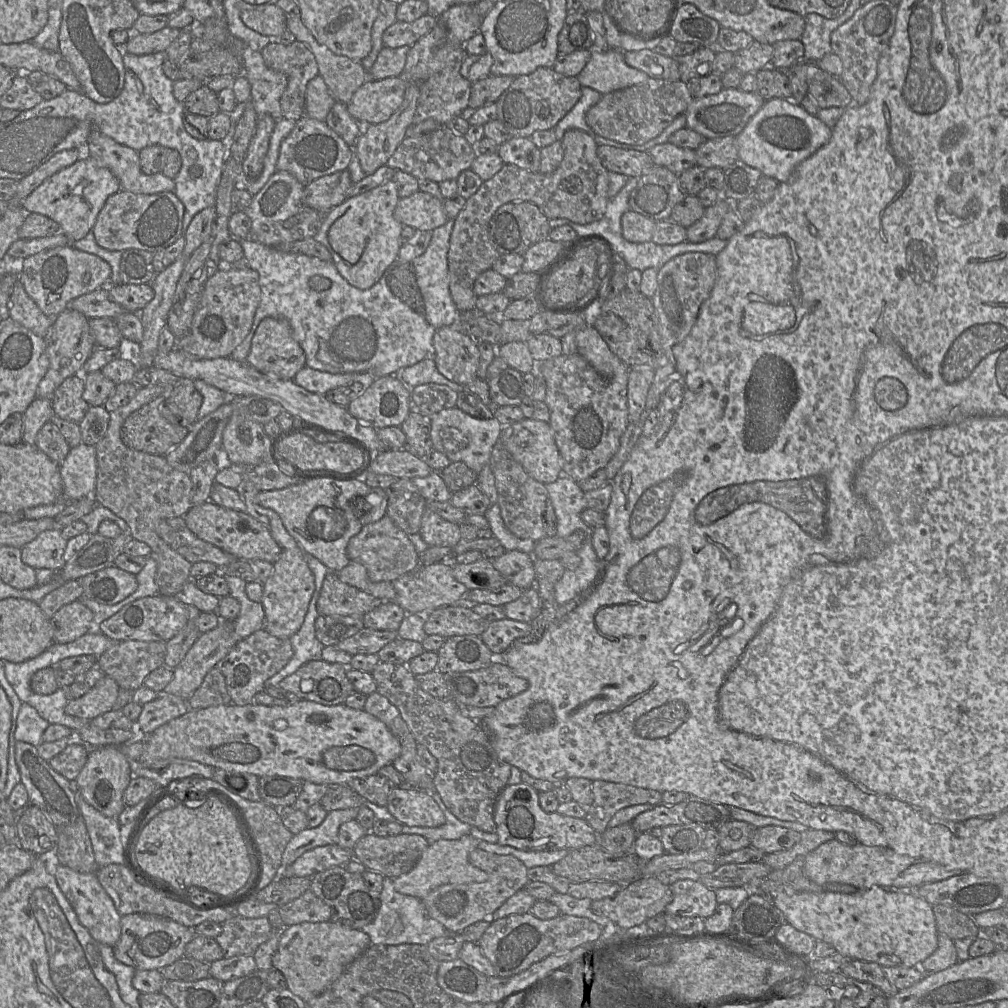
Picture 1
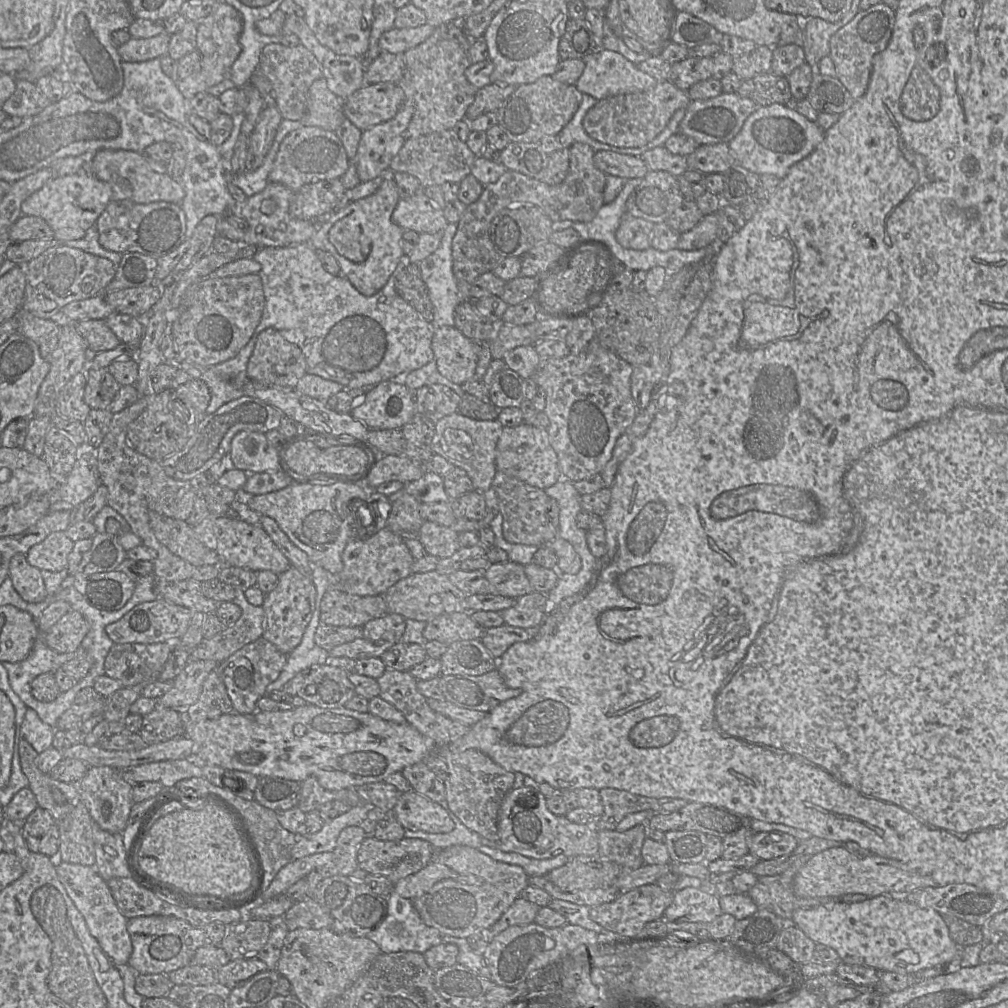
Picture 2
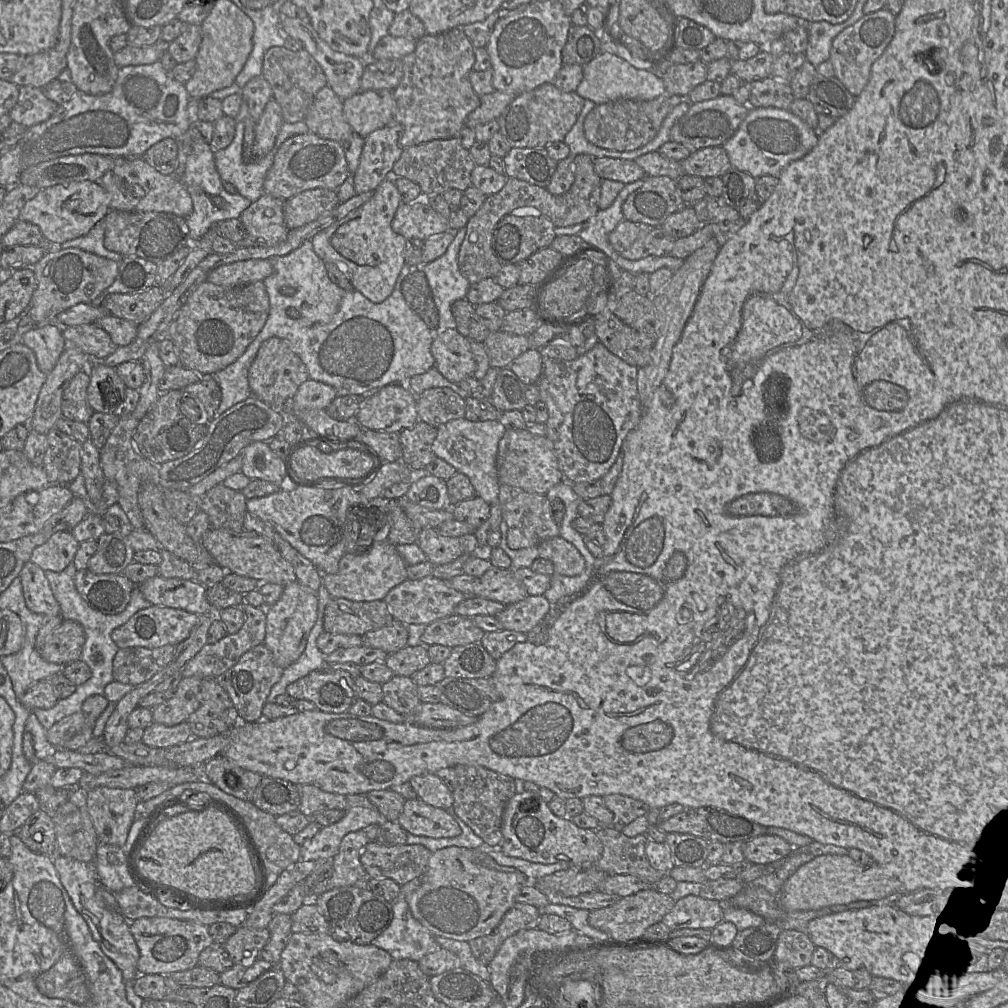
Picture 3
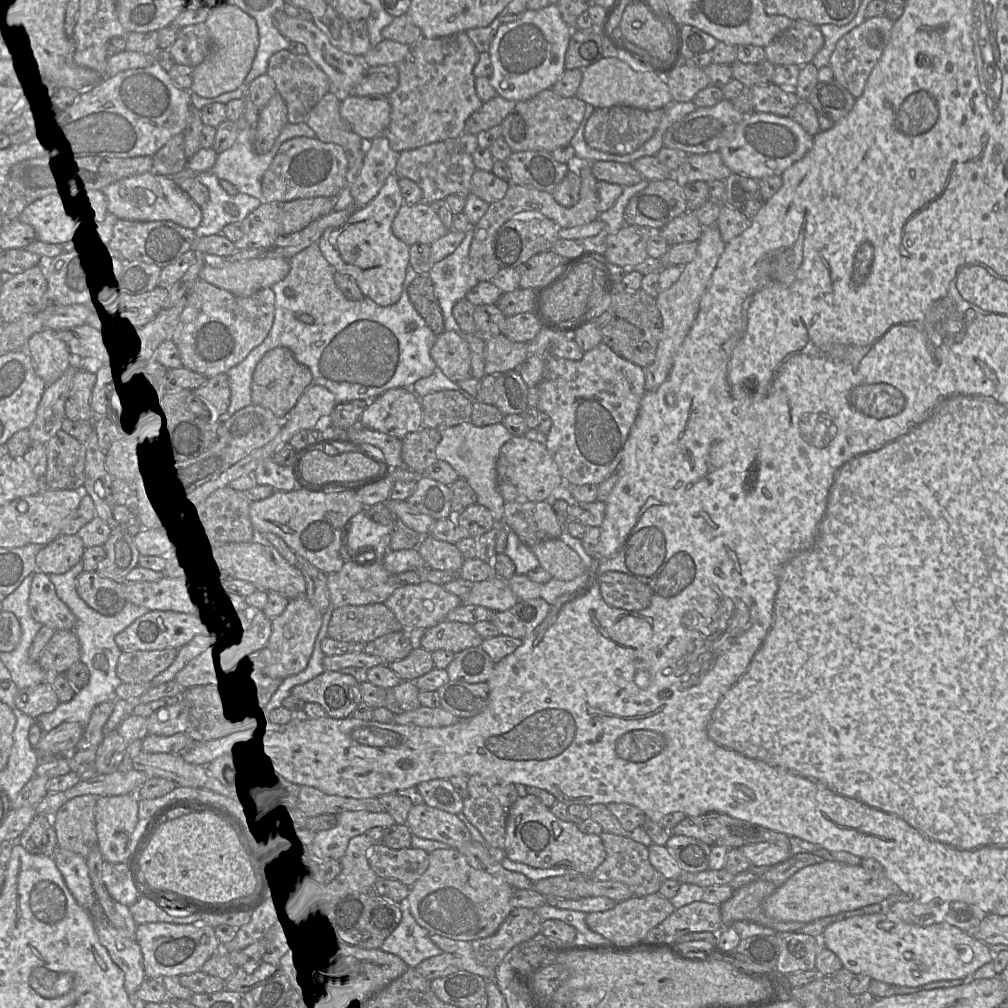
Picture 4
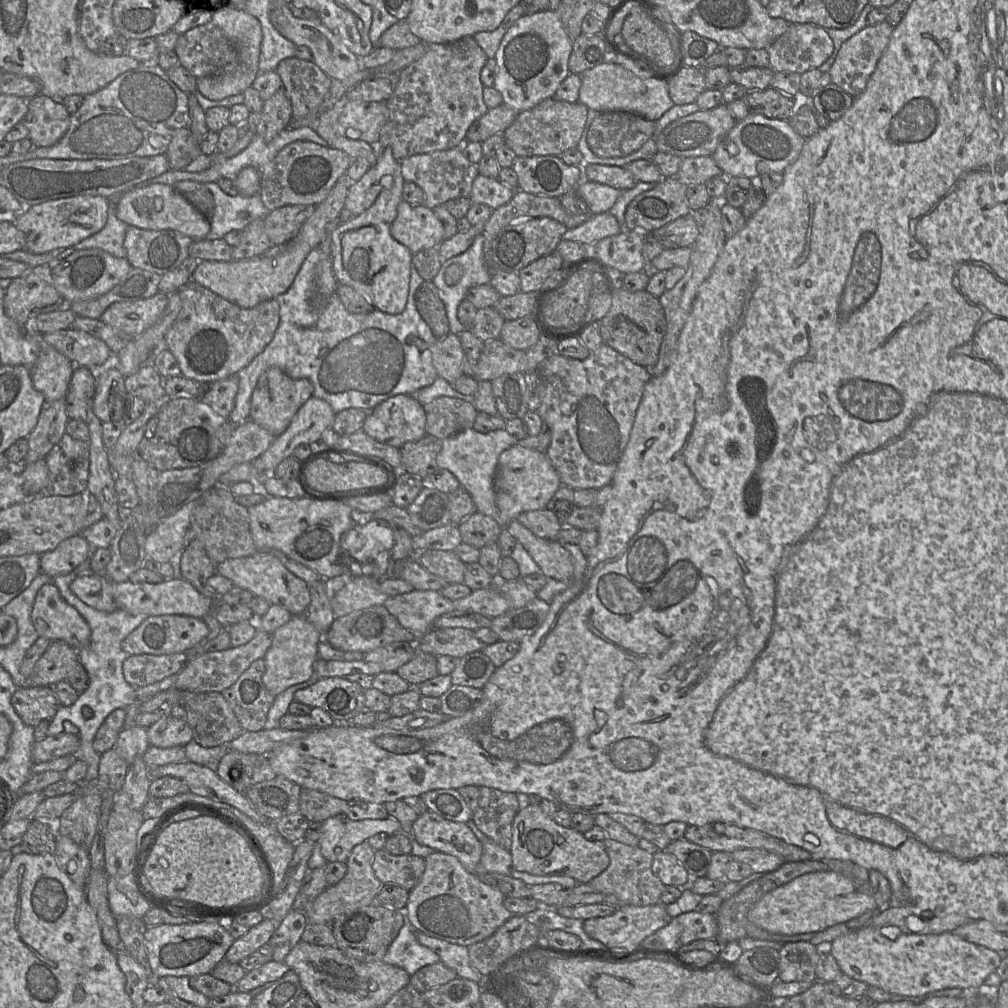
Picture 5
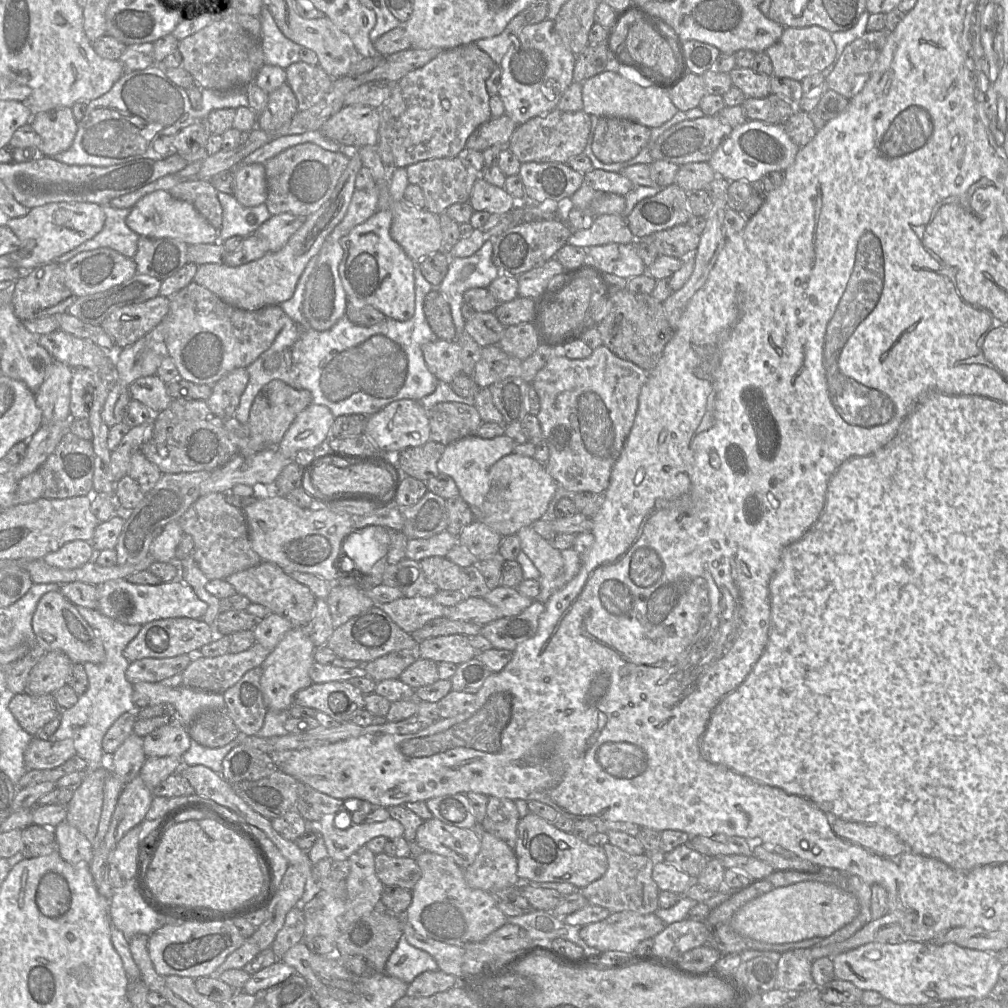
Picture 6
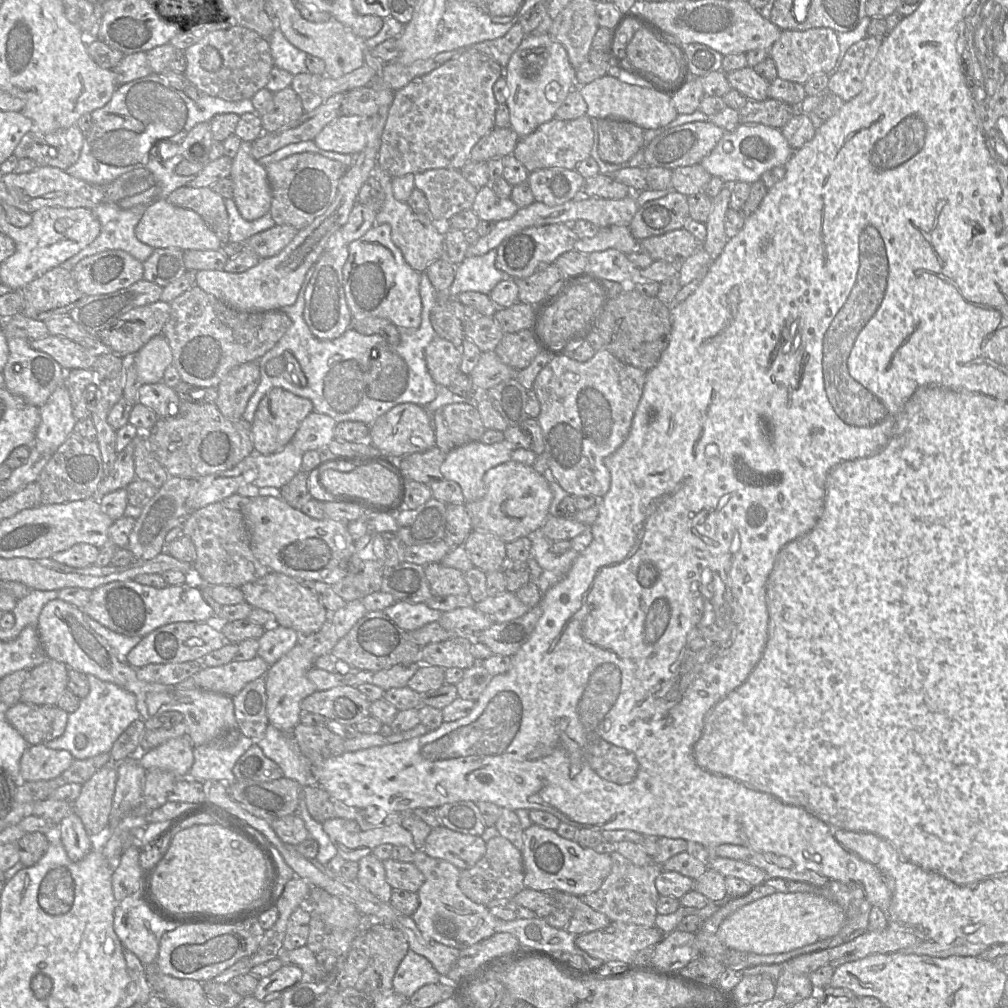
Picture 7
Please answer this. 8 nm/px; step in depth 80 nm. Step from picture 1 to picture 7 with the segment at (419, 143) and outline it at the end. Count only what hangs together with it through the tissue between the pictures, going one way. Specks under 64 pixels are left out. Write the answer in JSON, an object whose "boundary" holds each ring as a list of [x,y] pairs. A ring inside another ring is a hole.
{"boundary":[[[431,169],[414,175],[415,188],[422,191],[429,204],[428,214],[439,225],[448,223],[452,216],[472,209],[478,189],[469,183],[456,169]]]}

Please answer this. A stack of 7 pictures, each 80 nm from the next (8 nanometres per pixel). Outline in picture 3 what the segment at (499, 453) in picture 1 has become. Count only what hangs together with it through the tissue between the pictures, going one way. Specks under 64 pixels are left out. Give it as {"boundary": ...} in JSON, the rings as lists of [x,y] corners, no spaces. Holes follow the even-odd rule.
{"boundary":[[[500,483],[498,499],[502,518],[508,527],[507,543],[511,549],[537,546],[546,539],[559,536],[560,526],[553,519],[550,501],[546,495],[529,493],[520,488]]]}

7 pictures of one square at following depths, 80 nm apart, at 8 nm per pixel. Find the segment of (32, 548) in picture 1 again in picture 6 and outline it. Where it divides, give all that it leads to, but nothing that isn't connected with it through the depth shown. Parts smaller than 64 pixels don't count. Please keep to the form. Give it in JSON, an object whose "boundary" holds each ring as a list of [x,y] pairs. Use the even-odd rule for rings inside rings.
{"boundary":[[[74,540],[64,544],[55,552],[47,554],[43,560],[50,566],[71,570],[93,561],[100,551],[95,551],[91,542]]]}

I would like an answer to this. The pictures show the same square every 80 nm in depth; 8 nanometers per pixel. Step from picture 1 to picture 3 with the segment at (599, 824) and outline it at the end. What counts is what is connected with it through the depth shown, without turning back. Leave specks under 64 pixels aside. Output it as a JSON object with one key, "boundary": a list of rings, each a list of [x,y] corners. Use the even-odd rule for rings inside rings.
{"boundary":[[[621,794],[606,795],[603,801],[614,815],[611,827],[617,831],[621,831],[633,820],[651,811],[650,806],[643,801]]]}

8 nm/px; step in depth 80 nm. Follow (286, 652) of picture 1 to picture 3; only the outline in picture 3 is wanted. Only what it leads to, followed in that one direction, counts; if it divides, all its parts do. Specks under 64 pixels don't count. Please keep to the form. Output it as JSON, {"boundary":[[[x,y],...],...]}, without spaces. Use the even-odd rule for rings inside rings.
{"boundary":[[[262,643],[244,653],[233,667],[216,679],[219,679],[237,709],[239,721],[253,723],[263,719],[263,706],[272,687],[282,677],[283,671],[284,669],[274,663],[271,652]]]}

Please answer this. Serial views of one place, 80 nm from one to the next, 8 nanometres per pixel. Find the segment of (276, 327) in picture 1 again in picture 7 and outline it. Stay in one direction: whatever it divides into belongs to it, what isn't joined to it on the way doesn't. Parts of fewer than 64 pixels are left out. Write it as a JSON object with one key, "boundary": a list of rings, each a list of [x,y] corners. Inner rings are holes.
{"boundary":[[[272,388],[260,400],[254,415],[252,441],[254,452],[269,455],[282,450],[291,442],[301,422],[314,411],[311,400],[297,396],[283,388]]]}

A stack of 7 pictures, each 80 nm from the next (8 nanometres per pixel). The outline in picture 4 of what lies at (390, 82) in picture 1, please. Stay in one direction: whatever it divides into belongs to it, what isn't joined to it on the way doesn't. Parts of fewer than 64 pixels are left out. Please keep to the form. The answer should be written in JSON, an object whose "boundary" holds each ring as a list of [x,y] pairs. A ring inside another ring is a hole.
{"boundary":[[[341,96],[340,116],[349,128],[365,141],[383,135],[390,123],[388,96]]]}

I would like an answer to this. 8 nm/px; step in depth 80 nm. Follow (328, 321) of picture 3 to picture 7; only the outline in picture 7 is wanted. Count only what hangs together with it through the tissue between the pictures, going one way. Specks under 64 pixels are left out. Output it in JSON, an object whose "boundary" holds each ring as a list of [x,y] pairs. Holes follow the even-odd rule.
{"boundary":[[[316,264],[307,271],[295,303],[280,309],[290,318],[291,326],[277,344],[257,361],[260,368],[260,383],[249,399],[241,419],[252,423],[260,400],[272,388],[283,388],[297,396],[311,400],[314,405],[314,411],[329,415],[337,422],[360,421],[368,425],[373,424],[379,416],[398,404],[415,403],[425,407],[433,401],[437,396],[437,384],[427,369],[425,349],[433,339],[438,337],[430,320],[431,309],[438,300],[438,292],[429,281],[427,275],[420,273],[420,297],[422,301],[420,326],[418,328],[398,328],[400,342],[398,345],[391,345],[381,335],[363,335],[352,327],[348,328],[340,337],[333,340],[321,340],[312,334],[304,320],[303,314],[305,308],[305,291],[315,272],[315,268]],[[285,352],[291,352],[298,361],[306,377],[305,386],[295,384],[291,380],[291,373],[296,378],[296,370],[294,368],[296,366],[292,367],[291,364],[289,364],[289,369],[283,371],[280,375],[270,376],[266,373],[266,363],[273,358],[282,356]]]}

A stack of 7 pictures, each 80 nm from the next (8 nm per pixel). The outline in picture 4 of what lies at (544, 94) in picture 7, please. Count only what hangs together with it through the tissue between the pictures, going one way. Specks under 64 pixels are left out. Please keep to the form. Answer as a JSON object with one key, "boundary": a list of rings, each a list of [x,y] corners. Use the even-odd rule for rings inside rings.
{"boundary":[[[557,4],[538,10],[526,9],[516,20],[502,23],[488,51],[493,66],[489,79],[497,94],[520,102],[552,89],[566,70],[565,54],[571,34],[572,28],[563,20]]]}

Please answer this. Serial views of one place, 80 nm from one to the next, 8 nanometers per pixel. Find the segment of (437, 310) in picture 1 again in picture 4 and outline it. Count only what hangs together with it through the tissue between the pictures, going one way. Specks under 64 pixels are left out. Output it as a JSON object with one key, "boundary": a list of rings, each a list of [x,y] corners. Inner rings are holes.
{"boundary":[[[472,227],[469,232],[465,232],[459,247],[443,260],[434,263],[428,273],[443,312],[445,331],[461,332],[453,316],[453,307],[479,283],[469,263],[471,241]]]}

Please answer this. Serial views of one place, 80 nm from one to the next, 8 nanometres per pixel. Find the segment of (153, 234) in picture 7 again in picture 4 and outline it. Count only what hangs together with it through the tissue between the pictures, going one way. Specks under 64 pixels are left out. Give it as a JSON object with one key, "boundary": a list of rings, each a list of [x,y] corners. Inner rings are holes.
{"boundary":[[[154,171],[123,178],[103,188],[108,201],[109,213],[113,213],[117,219],[133,221],[172,221],[182,227],[196,229],[202,220],[202,211],[194,200],[183,191],[173,180],[165,175],[159,175]]]}

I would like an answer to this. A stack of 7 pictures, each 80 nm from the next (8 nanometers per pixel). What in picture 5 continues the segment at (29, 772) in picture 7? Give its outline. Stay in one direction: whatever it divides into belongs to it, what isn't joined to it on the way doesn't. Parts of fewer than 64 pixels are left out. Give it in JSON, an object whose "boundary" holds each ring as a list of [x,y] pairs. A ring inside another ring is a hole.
{"boundary":[[[64,722],[64,732],[35,741],[32,749],[34,763],[51,761],[66,755],[77,755],[80,748],[78,730],[70,722]]]}

